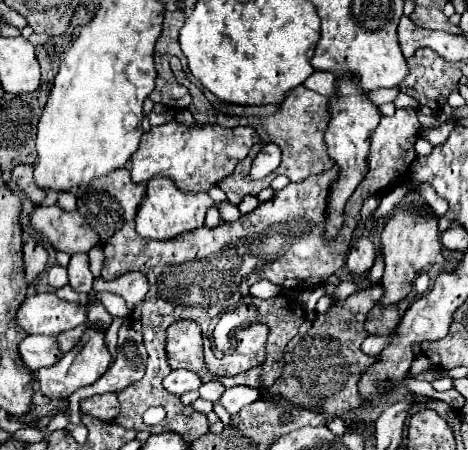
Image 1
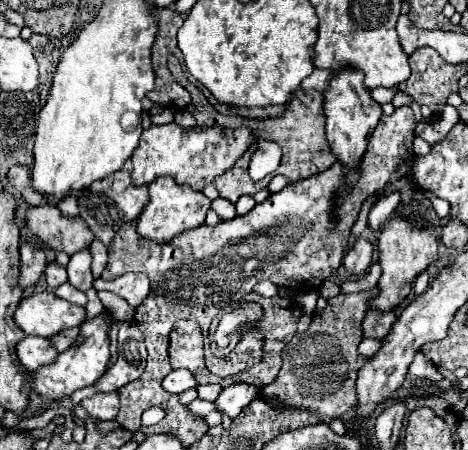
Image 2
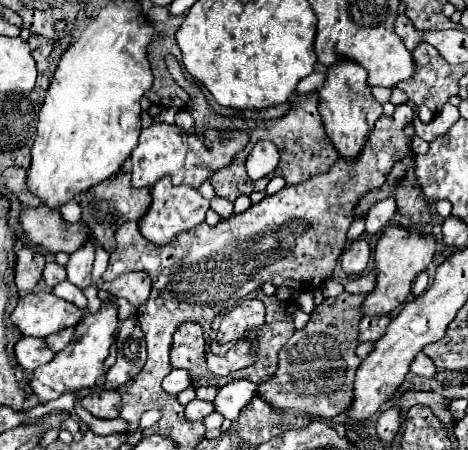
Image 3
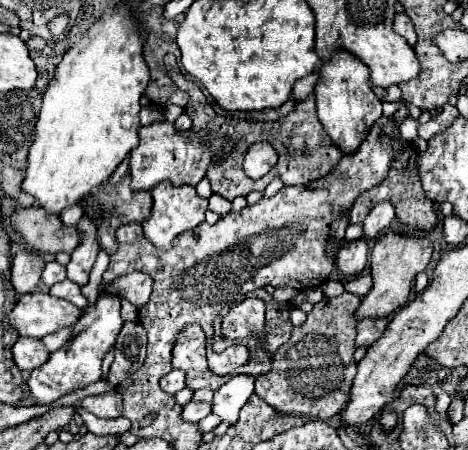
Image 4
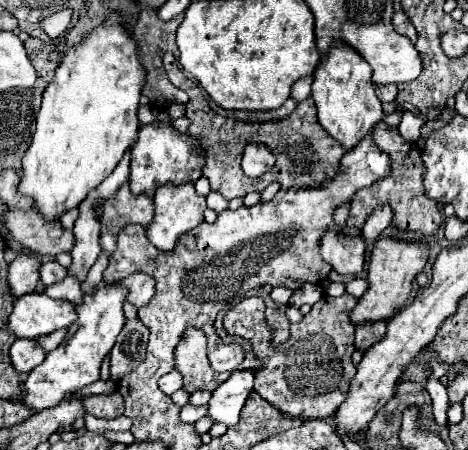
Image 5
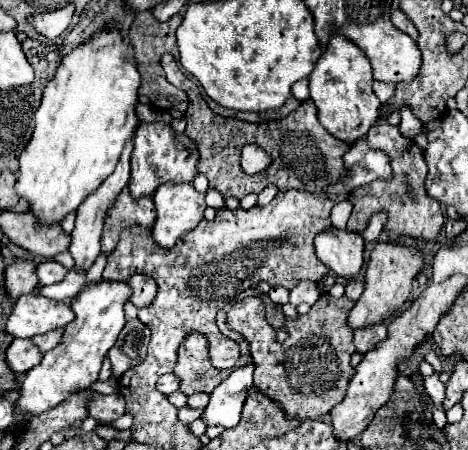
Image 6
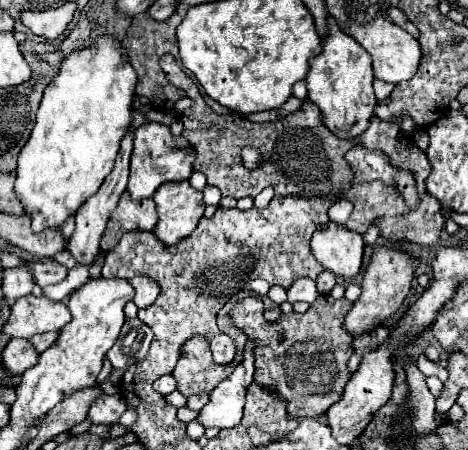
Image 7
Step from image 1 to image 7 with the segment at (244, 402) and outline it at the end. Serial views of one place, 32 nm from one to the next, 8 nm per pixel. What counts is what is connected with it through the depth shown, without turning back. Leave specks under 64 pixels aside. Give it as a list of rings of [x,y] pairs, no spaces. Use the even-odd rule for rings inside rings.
[[[248,338],[242,354],[242,362],[234,372],[222,380],[222,384],[210,394],[208,404],[200,410],[196,422],[204,428],[232,428],[242,420],[244,396],[254,376],[254,338]]]

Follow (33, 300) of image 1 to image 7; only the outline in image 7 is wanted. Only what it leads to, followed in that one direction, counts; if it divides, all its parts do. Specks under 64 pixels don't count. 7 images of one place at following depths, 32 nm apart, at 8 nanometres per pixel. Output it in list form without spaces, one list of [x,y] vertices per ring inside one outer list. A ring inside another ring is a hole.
[[[24,296],[14,302],[12,312],[4,324],[4,334],[10,338],[30,338],[50,330],[60,330],[70,322],[70,312],[62,302],[44,296]]]

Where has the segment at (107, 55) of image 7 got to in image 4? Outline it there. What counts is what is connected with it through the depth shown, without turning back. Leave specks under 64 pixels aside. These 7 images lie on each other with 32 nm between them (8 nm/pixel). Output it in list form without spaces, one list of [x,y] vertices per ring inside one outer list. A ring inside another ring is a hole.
[[[116,6],[116,8],[108,8],[108,12],[104,12],[104,16],[90,26],[90,30],[64,54],[62,62],[56,66],[56,74],[50,80],[46,92],[44,92],[44,100],[42,100],[42,108],[38,114],[38,122],[36,122],[36,136],[34,142],[28,150],[28,160],[26,160],[26,172],[24,172],[24,180],[22,180],[22,192],[34,196],[38,200],[38,206],[44,208],[48,214],[60,214],[64,208],[78,204],[86,194],[90,194],[94,188],[98,188],[114,170],[116,166],[124,160],[124,156],[138,144],[138,128],[140,128],[140,120],[138,120],[138,112],[140,112],[140,96],[144,92],[144,88],[148,86],[148,66],[142,60],[142,36],[136,32],[138,24],[130,20],[128,10],[124,6]]]

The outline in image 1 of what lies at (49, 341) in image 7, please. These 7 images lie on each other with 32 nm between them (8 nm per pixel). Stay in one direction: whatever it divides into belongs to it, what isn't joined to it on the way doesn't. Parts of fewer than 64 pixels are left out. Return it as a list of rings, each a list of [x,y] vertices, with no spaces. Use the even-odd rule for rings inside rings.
[[[82,324],[82,326],[76,326],[76,328],[68,330],[68,332],[62,332],[62,334],[58,334],[58,336],[56,336],[56,340],[58,340],[58,344],[60,344],[60,352],[62,352],[62,350],[64,350],[64,352],[72,350],[72,348],[76,346],[76,342],[80,340],[80,336],[82,336],[84,328],[86,328],[86,326]]]

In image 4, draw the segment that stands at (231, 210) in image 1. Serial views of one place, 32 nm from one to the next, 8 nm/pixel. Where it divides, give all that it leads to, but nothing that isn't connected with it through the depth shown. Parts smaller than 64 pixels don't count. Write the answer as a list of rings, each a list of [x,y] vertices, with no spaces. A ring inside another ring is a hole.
[[[212,194],[210,198],[208,198],[208,202],[210,202],[210,210],[214,210],[216,214],[226,214],[226,212],[230,212],[230,202],[228,200],[224,200],[222,196],[218,196],[218,194]]]

